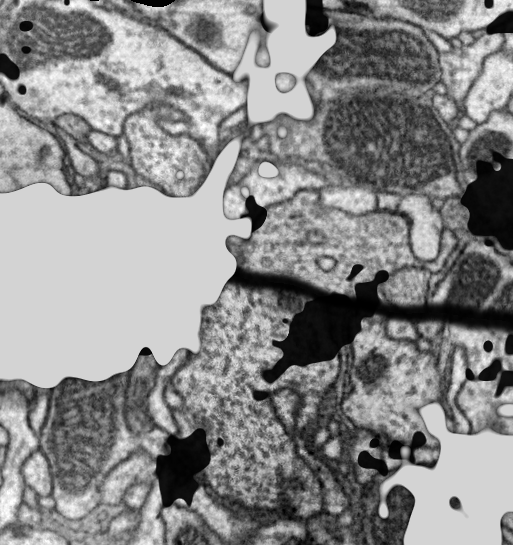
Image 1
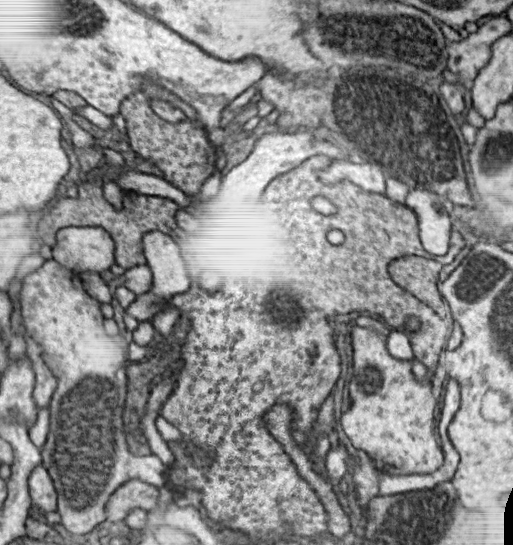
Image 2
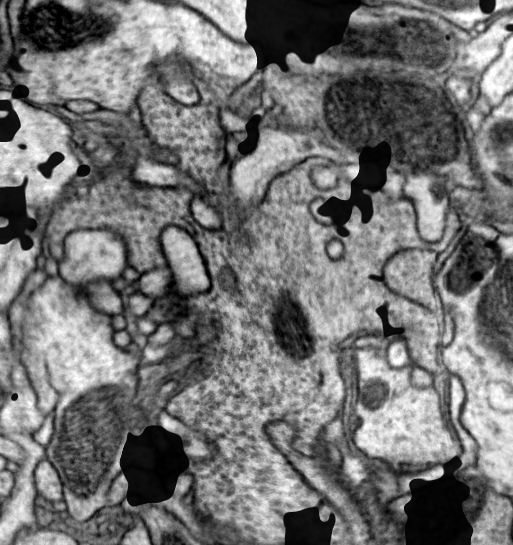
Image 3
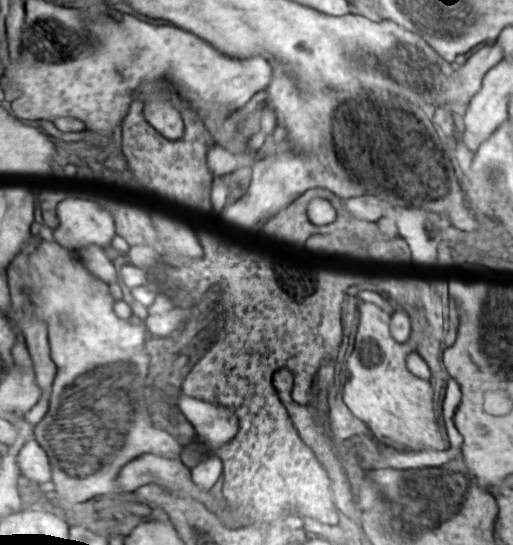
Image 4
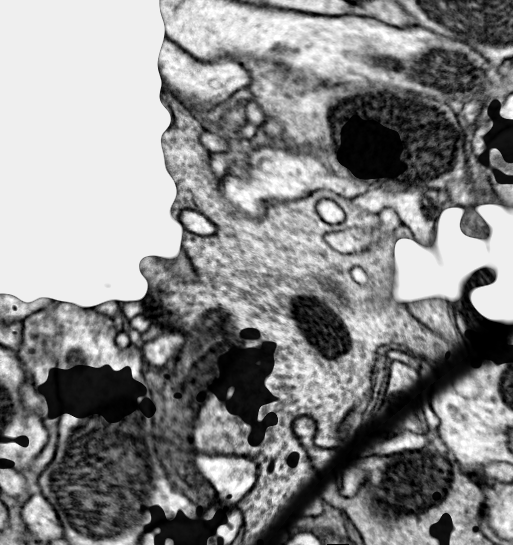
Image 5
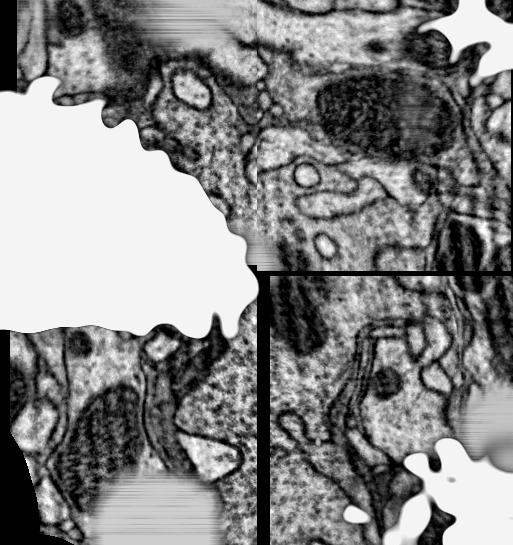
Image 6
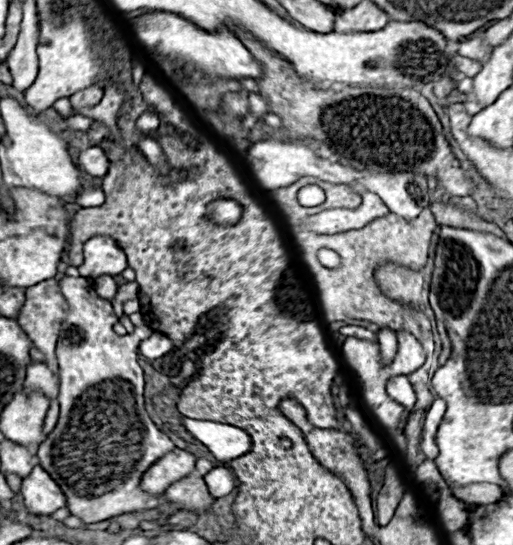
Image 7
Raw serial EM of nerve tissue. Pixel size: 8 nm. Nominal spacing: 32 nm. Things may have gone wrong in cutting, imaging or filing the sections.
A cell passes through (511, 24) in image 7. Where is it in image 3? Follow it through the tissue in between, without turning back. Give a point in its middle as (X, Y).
(483, 51)

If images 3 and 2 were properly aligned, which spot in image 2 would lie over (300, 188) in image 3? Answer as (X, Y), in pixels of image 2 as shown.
(301, 185)

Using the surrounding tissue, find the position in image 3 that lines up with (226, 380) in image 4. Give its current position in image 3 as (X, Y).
(211, 411)

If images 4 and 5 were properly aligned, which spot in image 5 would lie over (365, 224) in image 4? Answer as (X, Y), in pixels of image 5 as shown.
(371, 218)

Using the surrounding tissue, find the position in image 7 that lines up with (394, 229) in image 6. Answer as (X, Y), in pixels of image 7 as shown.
(394, 243)

